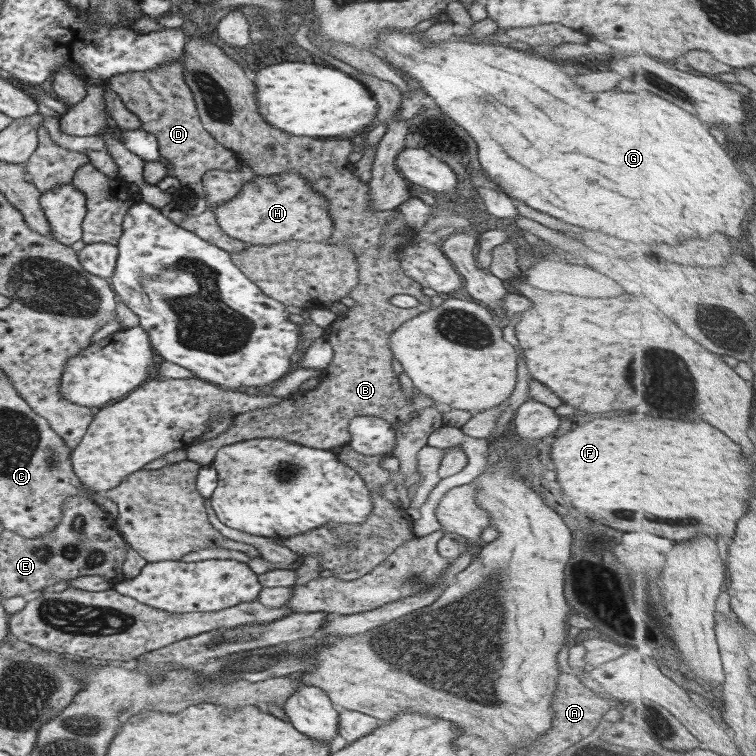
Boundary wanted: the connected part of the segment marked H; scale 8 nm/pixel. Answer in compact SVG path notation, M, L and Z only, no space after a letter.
M295 173L281 175L255 175L250 181L244 182L235 197L222 202L214 208L216 223L228 236L248 245L267 246L284 240L299 240L303 242L325 241L330 237L332 222L328 215L327 201L308 185L304 178Z

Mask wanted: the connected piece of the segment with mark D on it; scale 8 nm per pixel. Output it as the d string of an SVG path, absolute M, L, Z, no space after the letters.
M167 62L163 66L157 66L155 70L116 74L114 77L109 77L109 89L119 96L123 106L131 114L138 117L140 129L155 135L159 155L169 163L171 175L180 182L181 189L192 197L204 198L201 184L203 174L209 170L235 171L235 167L239 167L239 164L237 164L236 154L221 146L202 127L193 96L187 84L183 82L182 73L180 62Z

